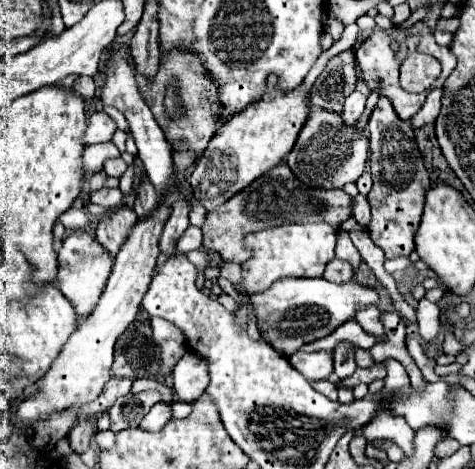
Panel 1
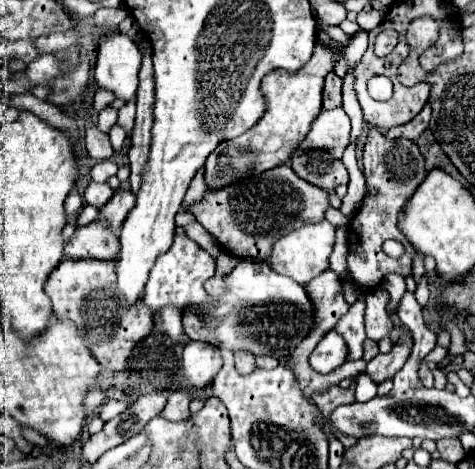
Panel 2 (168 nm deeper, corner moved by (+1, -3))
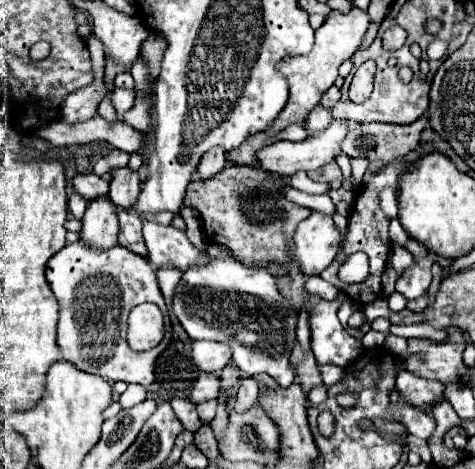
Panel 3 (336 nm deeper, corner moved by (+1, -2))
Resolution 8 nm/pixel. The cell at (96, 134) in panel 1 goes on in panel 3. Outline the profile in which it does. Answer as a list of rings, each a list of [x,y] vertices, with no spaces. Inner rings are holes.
[[[116,89],[112,95],[116,113],[126,113],[134,105],[134,89]]]

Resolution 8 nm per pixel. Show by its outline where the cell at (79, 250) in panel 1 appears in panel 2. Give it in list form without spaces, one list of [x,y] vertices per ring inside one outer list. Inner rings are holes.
[[[94,220],[88,226],[76,228],[74,236],[64,246],[64,258],[96,258],[96,260],[116,260],[120,250],[120,240],[110,228]]]

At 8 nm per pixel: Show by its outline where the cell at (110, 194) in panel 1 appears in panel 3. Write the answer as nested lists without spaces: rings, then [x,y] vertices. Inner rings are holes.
[[[92,173],[76,175],[76,177],[72,179],[72,187],[74,187],[76,193],[80,193],[82,197],[86,197],[88,201],[108,193],[108,183],[106,183],[104,179],[100,179],[98,175],[92,175]]]

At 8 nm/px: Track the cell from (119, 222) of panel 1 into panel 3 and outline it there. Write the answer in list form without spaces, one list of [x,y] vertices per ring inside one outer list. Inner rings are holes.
[[[128,167],[110,171],[112,181],[110,181],[110,201],[116,207],[130,209],[132,203],[136,201],[136,195],[140,193],[140,175],[138,171],[132,171]]]

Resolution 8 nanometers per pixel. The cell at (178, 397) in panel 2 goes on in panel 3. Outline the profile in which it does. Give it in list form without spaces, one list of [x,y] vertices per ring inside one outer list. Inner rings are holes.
[[[202,373],[200,379],[196,381],[196,387],[192,389],[190,401],[200,403],[208,399],[216,399],[220,391],[220,373]]]

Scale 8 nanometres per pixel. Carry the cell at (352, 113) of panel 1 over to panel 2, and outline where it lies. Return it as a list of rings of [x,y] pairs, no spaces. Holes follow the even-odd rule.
[[[344,108],[334,110],[322,110],[320,116],[314,120],[308,136],[300,144],[302,150],[310,148],[322,148],[330,150],[336,158],[342,158],[344,148],[350,142],[350,118],[344,112]]]

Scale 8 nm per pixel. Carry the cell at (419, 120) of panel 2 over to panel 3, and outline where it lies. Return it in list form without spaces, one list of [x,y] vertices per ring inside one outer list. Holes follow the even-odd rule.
[[[420,117],[418,121],[410,125],[386,125],[386,123],[350,123],[348,135],[344,137],[344,143],[340,143],[340,149],[348,157],[366,157],[368,163],[376,167],[384,167],[384,163],[392,163],[392,159],[398,159],[400,155],[408,155],[408,151],[416,149],[420,141],[420,131],[426,125],[426,117]]]

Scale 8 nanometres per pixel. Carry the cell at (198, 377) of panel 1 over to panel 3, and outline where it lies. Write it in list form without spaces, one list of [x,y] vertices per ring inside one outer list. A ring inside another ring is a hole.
[[[194,341],[192,343],[192,359],[200,371],[212,373],[222,371],[232,357],[232,349],[226,343],[214,341]]]

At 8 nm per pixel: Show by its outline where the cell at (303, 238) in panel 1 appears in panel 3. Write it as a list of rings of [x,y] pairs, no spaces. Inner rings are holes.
[[[312,211],[294,233],[294,255],[304,275],[320,275],[334,261],[340,241],[342,233],[334,225],[332,217]]]

